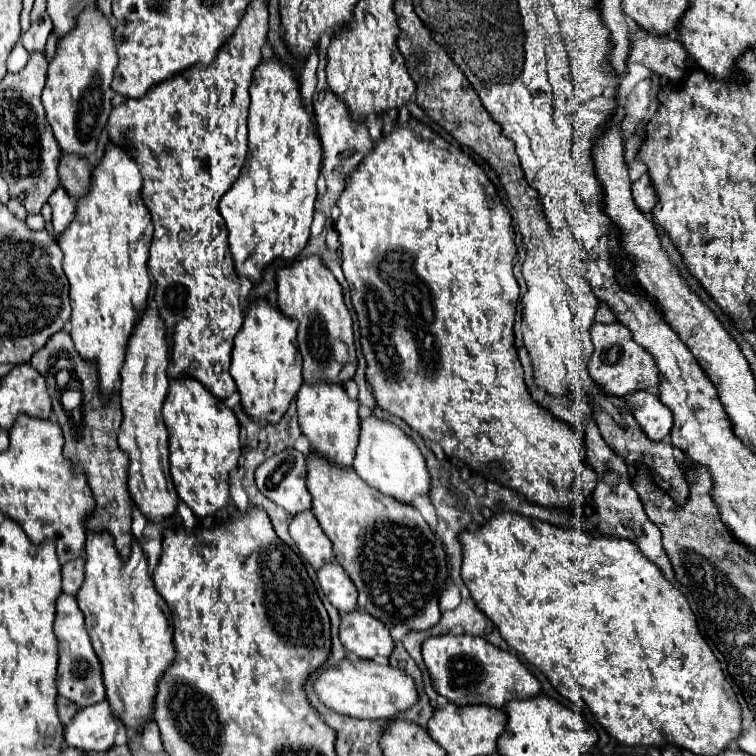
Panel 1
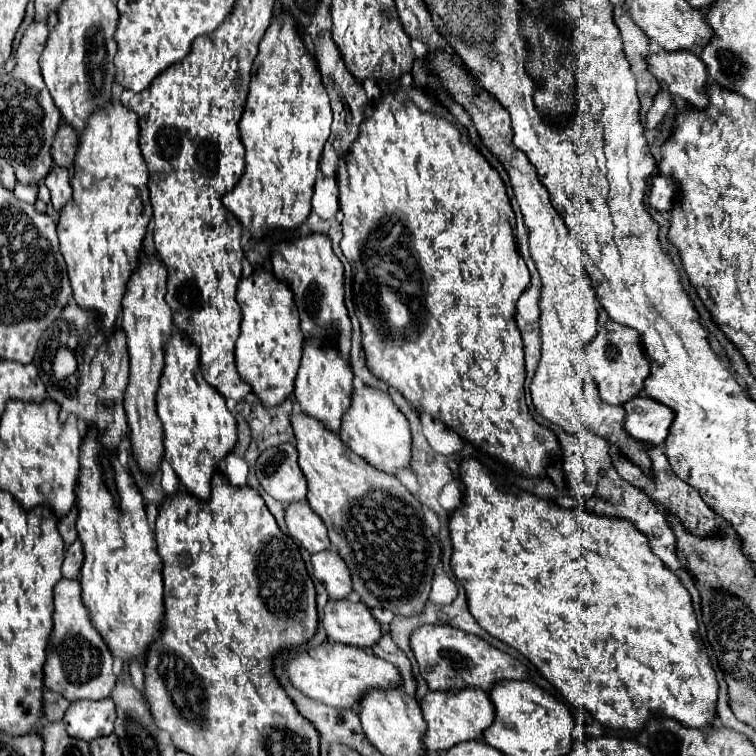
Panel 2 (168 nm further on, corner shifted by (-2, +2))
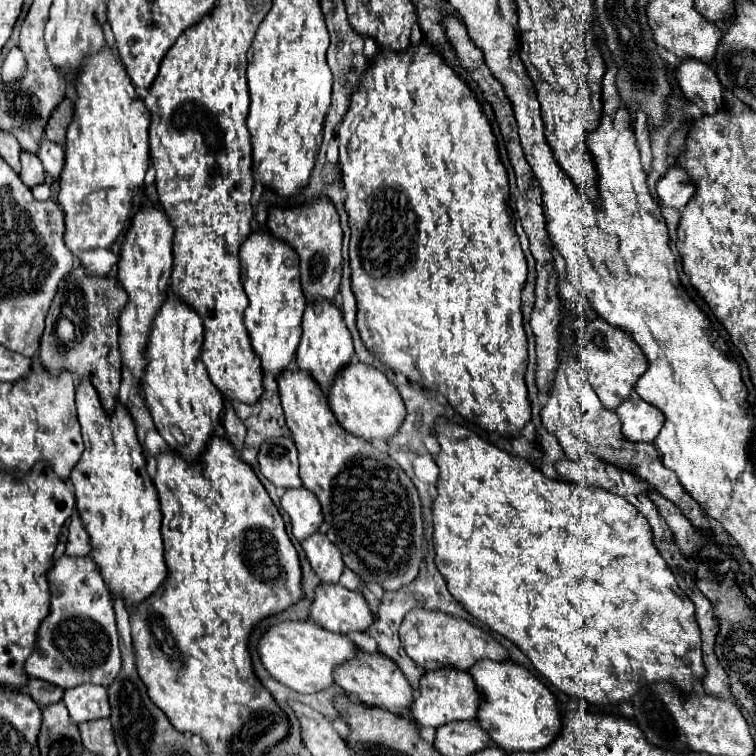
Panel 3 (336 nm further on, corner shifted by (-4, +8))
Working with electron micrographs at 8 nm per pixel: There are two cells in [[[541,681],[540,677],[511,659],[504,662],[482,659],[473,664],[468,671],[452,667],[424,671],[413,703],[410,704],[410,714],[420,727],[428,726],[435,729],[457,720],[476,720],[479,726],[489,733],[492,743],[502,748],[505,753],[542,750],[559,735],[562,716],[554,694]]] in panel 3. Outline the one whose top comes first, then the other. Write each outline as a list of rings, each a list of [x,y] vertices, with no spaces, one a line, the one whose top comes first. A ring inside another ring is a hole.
[[[482,659],[473,664],[468,672],[480,695],[476,721],[489,733],[494,745],[505,753],[534,752],[556,740],[561,730],[561,711],[554,694],[540,677],[511,659],[504,662]]]
[[[445,667],[424,671],[418,684],[410,714],[420,727],[440,728],[443,724],[457,720],[476,720],[480,695],[474,680],[466,670]]]

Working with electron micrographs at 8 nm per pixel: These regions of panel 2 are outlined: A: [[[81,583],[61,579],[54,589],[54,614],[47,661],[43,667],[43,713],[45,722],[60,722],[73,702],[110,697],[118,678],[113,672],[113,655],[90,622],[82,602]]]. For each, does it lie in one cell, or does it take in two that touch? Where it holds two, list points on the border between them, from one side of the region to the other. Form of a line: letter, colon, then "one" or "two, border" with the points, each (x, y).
A: two, border (44, 688), (47, 687), (57, 691), (72, 702)

